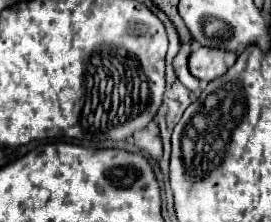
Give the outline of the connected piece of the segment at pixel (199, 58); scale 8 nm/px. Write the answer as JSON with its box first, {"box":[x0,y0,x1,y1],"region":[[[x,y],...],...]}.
{"box":[189,46,237,80],"region":[[[195,46],[195,50],[189,56],[189,70],[199,80],[215,80],[227,68],[231,68],[237,60],[237,52],[221,52],[221,48],[201,48]]]}

